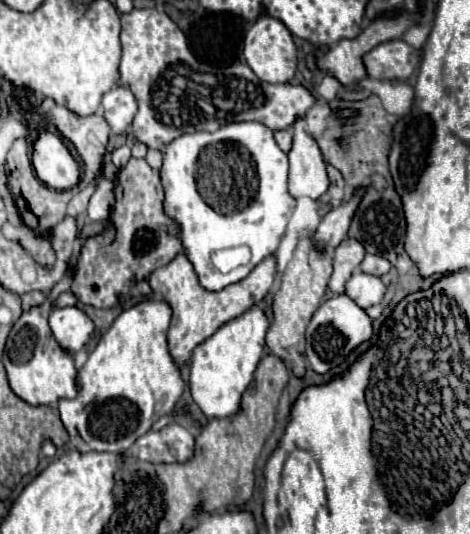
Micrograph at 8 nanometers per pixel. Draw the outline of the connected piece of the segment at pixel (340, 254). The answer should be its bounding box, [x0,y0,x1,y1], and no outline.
[328,238,366,294]

